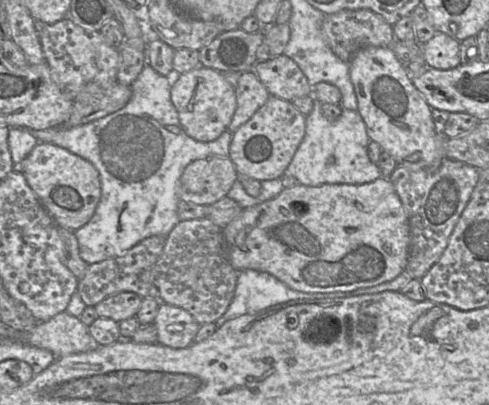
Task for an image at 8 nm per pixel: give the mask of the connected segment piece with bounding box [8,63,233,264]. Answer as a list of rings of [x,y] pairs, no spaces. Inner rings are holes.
[[[146,64],[132,83],[132,95],[128,103],[120,110],[87,124],[66,127],[65,125],[44,130],[9,128],[8,147],[14,168],[33,150],[37,142],[51,143],[62,147],[90,161],[98,170],[101,181],[101,197],[92,218],[75,230],[81,258],[88,264],[119,256],[141,240],[153,236],[167,236],[180,221],[178,204],[179,187],[182,173],[194,160],[208,156],[230,157],[230,145],[233,134],[226,130],[214,141],[201,142],[193,139],[183,130],[179,114],[171,99],[173,78],[181,73],[173,72],[167,77]]]

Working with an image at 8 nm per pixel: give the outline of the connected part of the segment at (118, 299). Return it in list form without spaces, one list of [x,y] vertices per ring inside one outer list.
[[[123,291],[111,295],[94,306],[99,317],[110,318],[117,322],[135,316],[143,298],[136,292]]]

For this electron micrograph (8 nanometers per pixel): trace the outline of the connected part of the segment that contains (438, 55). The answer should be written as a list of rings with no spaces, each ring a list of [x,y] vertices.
[[[436,31],[435,35],[423,45],[423,54],[431,68],[448,70],[461,64],[460,41],[442,32]]]

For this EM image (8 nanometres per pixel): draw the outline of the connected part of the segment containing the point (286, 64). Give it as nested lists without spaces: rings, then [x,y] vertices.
[[[285,54],[258,61],[252,71],[272,96],[292,102],[296,98],[312,95],[312,86],[307,77]]]

